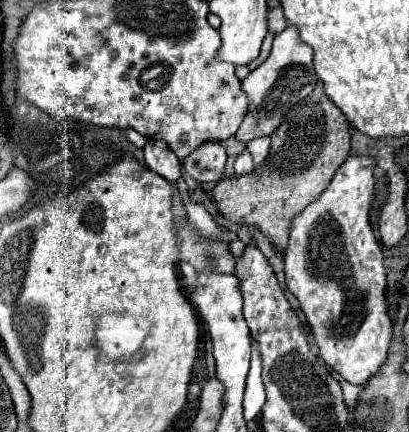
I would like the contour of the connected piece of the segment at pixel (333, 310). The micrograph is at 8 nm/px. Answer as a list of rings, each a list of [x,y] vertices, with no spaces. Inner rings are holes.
[[[350,156],[332,178],[330,186],[310,202],[290,226],[288,246],[284,250],[286,286],[298,298],[300,308],[312,328],[318,358],[332,366],[350,384],[362,386],[374,376],[386,360],[392,340],[392,320],[386,306],[386,272],[380,244],[370,226],[370,208],[374,200],[374,168],[370,156]]]

